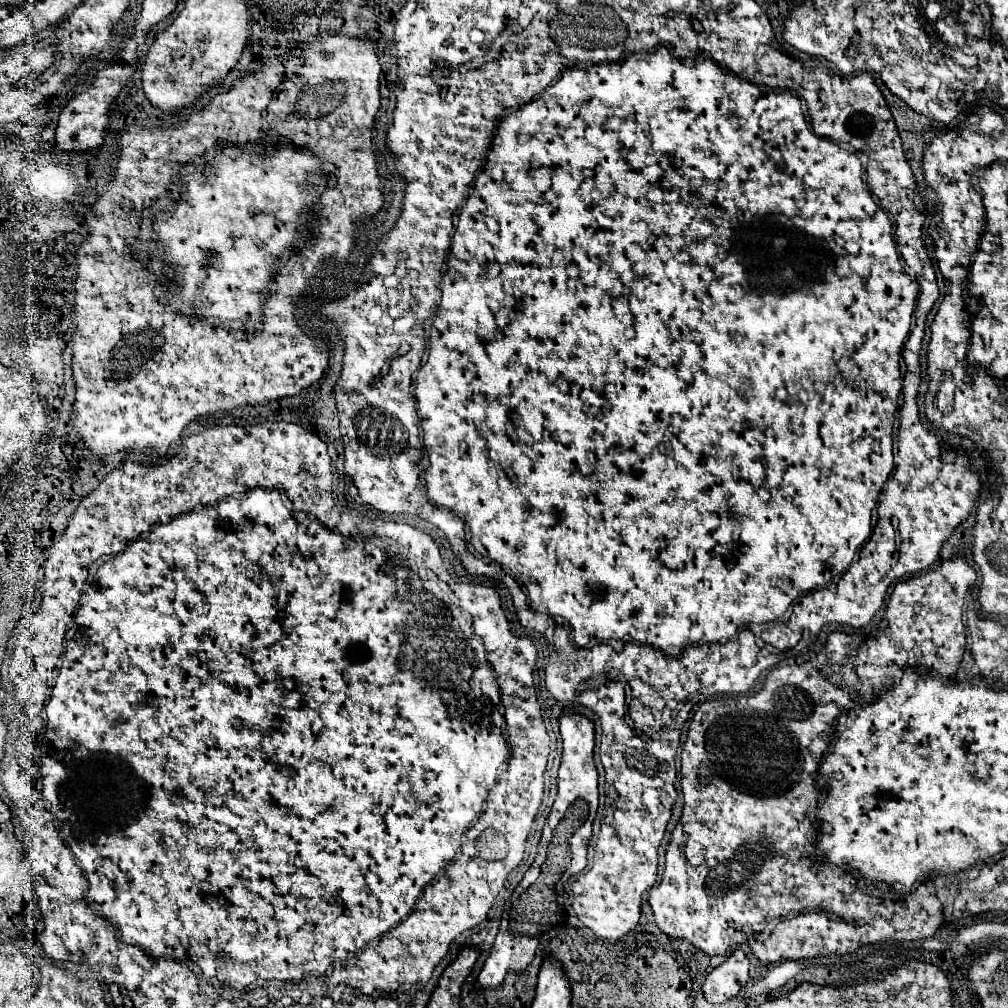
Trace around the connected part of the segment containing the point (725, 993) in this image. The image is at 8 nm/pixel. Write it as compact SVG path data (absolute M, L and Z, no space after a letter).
M735 949L725 963L715 967L703 983L703 997L709 1003L723 1003L735 997L749 979L749 959L741 949Z

